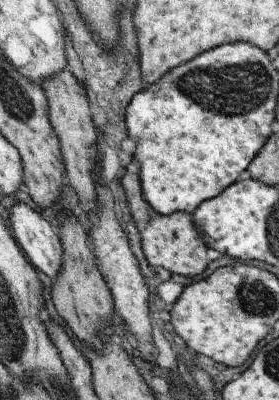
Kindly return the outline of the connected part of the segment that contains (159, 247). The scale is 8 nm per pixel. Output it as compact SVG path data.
M121 171L118 178L124 189L129 212L140 235L141 248L148 264L153 268L162 266L168 272L180 274L186 278L194 278L194 276L202 274L208 264L206 260L207 246L193 225L191 213L178 211L169 215L158 214L141 195L138 173Z

